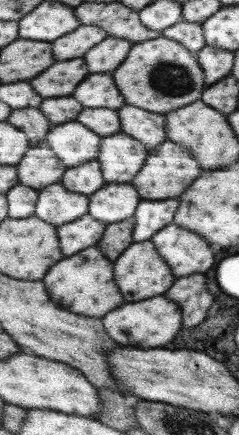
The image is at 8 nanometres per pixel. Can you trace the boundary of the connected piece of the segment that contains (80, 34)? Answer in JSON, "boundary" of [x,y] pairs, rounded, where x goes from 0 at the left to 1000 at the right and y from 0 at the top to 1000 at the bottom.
{"boundary":[[[393,55],[351,57],[301,74],[293,83],[259,83],[259,92],[226,92],[226,129],[243,138],[301,138],[351,129],[385,106],[406,106],[452,78],[444,69],[418,69],[418,60]]]}

